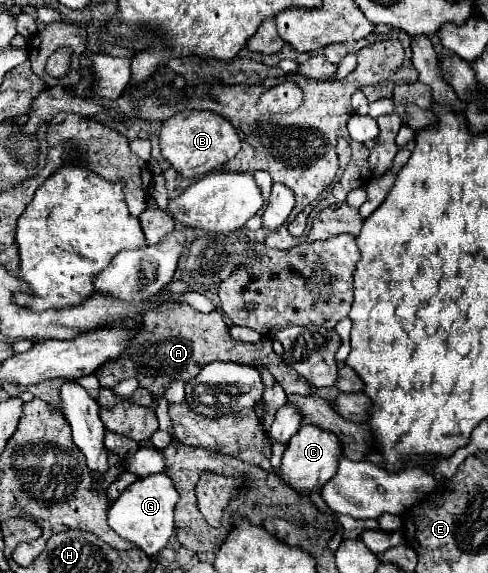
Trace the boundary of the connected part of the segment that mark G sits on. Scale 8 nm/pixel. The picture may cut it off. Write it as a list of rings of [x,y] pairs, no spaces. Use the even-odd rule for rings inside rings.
[[[167,475],[143,477],[143,479],[135,481],[133,485],[129,485],[113,501],[113,505],[109,507],[109,513],[107,513],[109,527],[117,535],[127,539],[135,547],[139,547],[143,553],[153,557],[167,545],[169,537],[175,533],[173,509],[177,505],[177,499],[179,499],[179,495],[177,495],[177,491],[175,491],[175,487]]]

